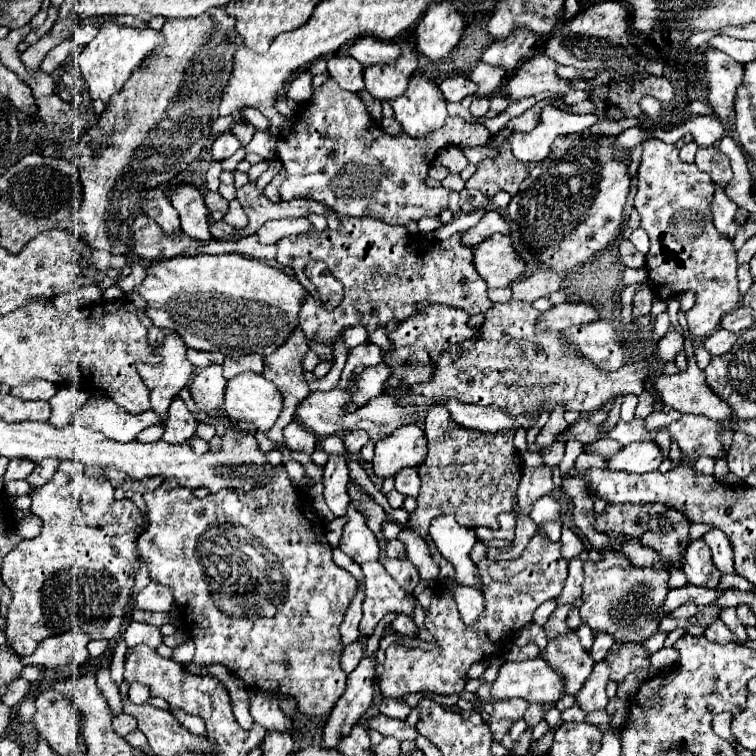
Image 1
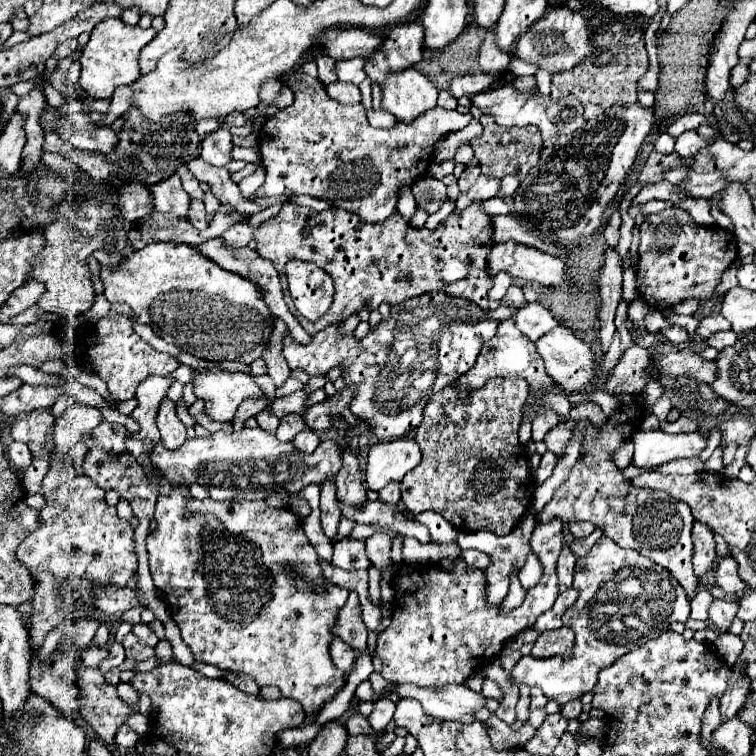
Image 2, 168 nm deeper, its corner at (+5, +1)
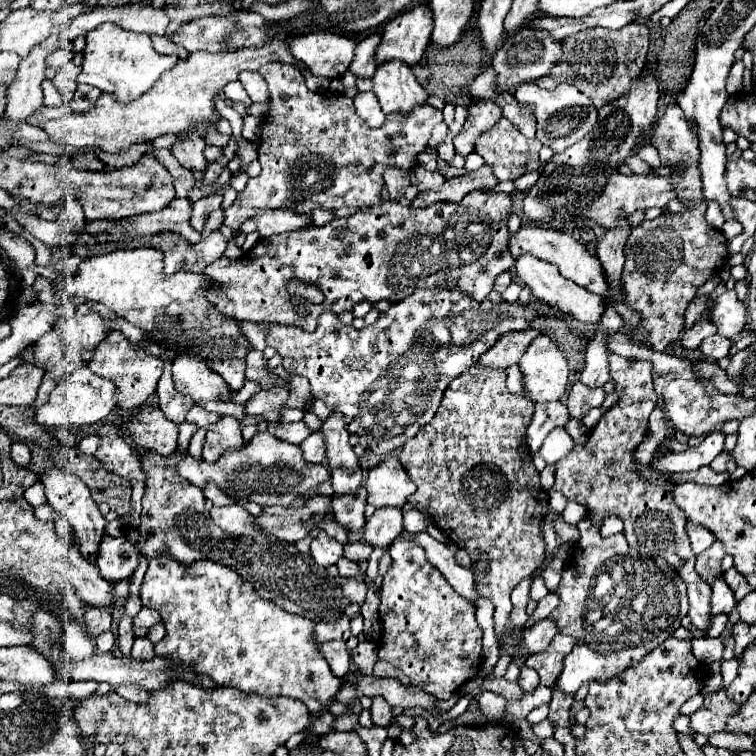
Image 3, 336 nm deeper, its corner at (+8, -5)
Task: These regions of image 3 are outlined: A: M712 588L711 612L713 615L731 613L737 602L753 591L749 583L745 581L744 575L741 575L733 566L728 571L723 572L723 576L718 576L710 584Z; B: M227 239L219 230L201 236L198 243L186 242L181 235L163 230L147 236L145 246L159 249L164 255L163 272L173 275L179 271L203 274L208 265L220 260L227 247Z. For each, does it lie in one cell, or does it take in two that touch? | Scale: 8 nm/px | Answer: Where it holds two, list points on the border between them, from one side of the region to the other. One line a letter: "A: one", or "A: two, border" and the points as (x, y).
A: two, border (723, 575), (723, 579), (737, 601)
B: one

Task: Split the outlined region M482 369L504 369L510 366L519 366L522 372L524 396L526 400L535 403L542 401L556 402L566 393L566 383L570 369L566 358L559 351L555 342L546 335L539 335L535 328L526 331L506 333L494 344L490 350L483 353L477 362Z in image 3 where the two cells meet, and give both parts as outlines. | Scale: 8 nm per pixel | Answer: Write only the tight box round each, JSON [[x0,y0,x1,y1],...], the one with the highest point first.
[[477,328,538,369],[519,335,570,403]]

